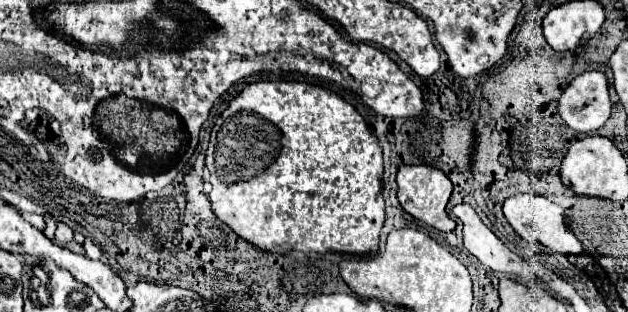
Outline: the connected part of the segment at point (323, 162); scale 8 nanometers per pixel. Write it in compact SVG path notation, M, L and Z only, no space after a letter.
M259 81L248 84L247 88L237 94L229 108L219 116L211 130L211 140L207 148L205 166L209 170L209 182L213 184L213 190L209 194L215 216L225 222L235 234L243 234L243 240L257 248L267 248L275 254L289 254L293 250L297 252L349 252L349 254L377 254L379 248L379 232L385 222L385 202L383 202L383 162L381 162L381 148L377 142L377 136L369 130L363 116L341 96L335 92L329 92L321 86L311 86L298 81Z

